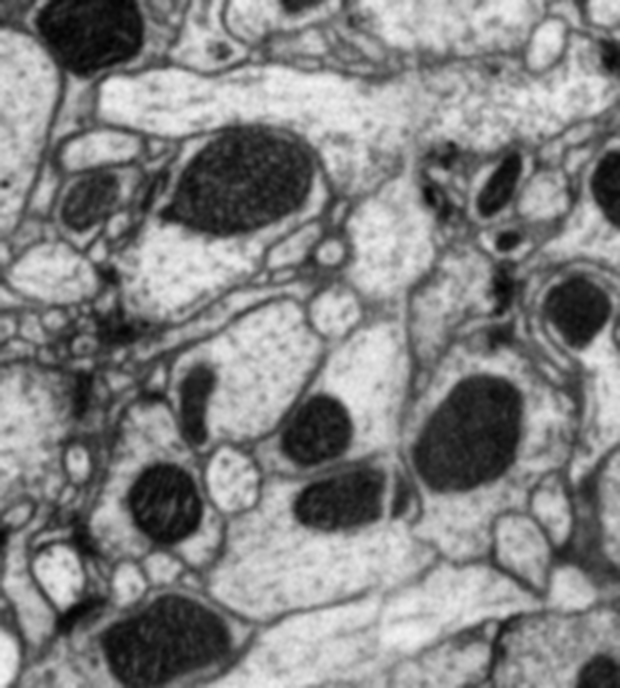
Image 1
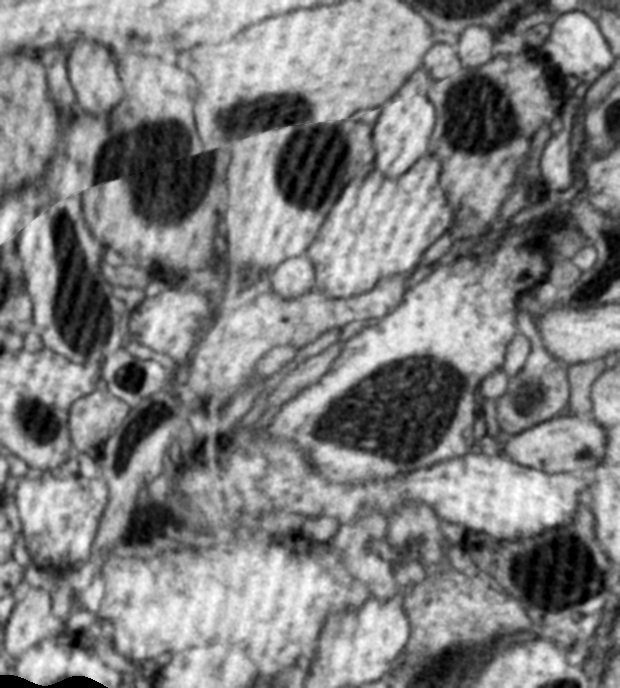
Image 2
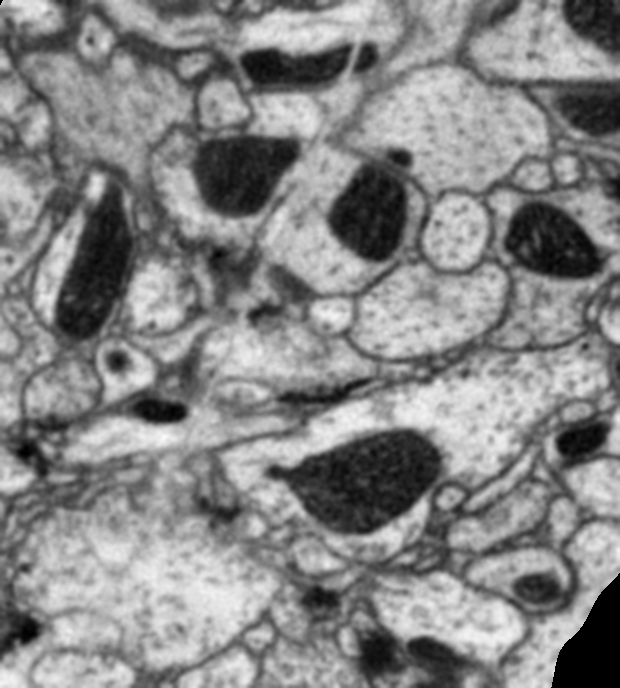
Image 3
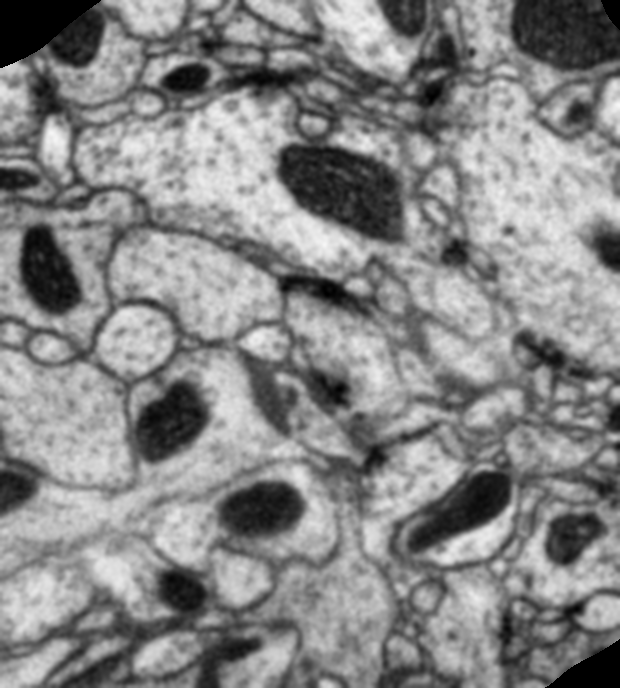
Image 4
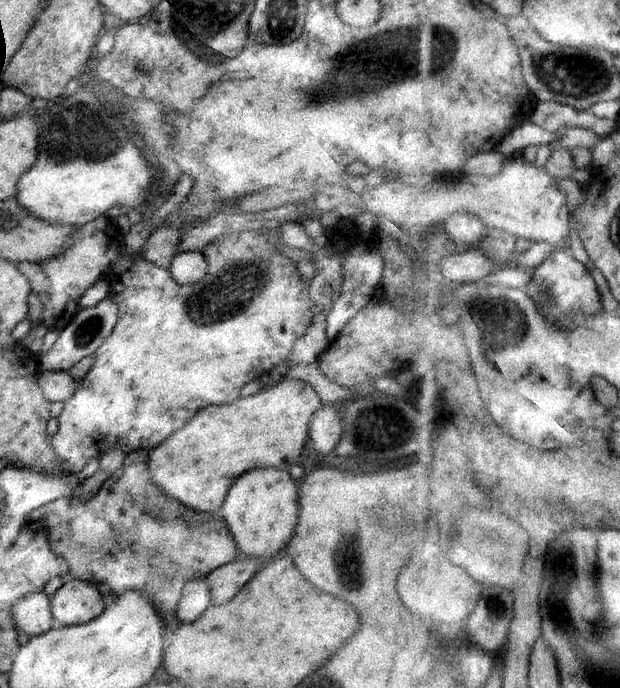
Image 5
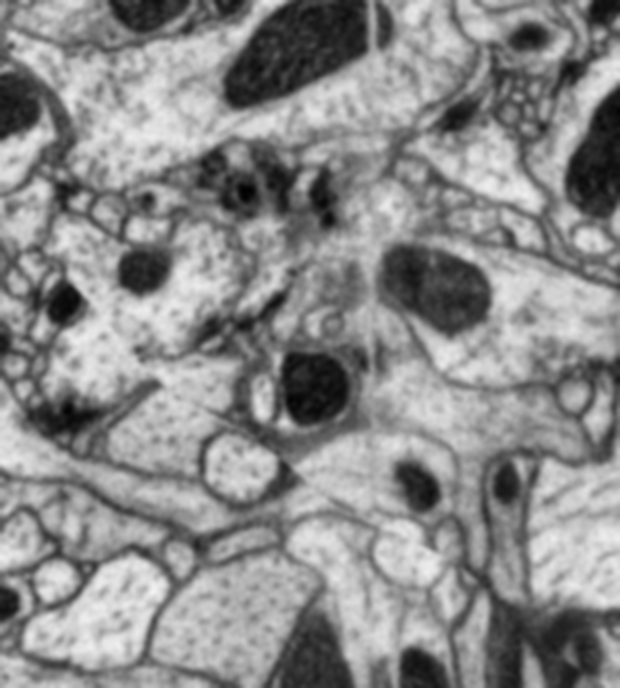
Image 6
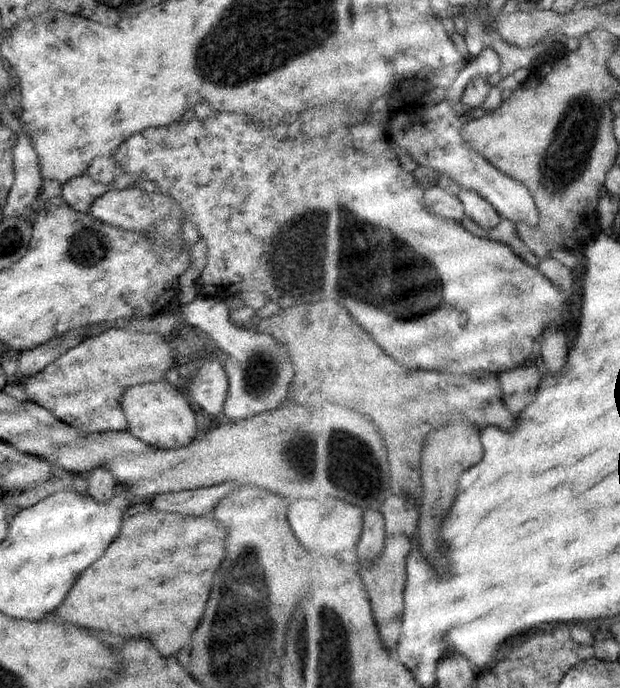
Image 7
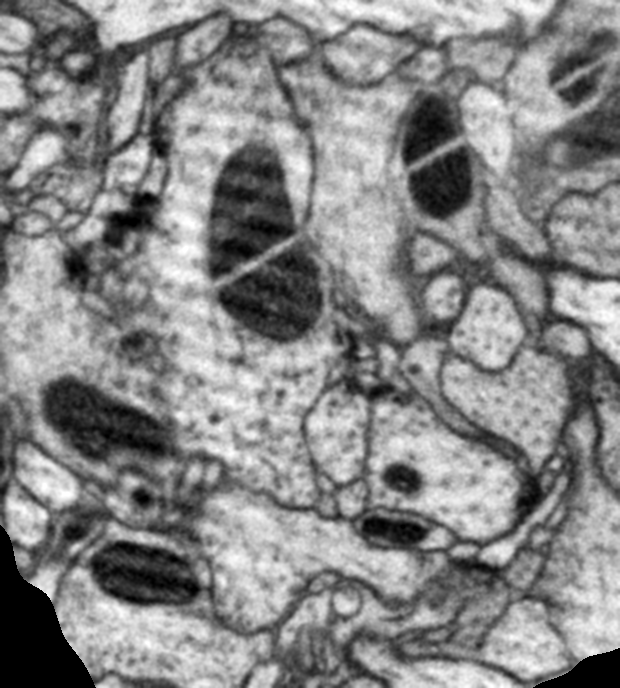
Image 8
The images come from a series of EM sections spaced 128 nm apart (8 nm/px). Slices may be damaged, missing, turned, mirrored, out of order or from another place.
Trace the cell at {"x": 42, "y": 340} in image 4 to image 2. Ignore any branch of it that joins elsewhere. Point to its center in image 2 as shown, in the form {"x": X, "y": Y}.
{"x": 441, "y": 60}

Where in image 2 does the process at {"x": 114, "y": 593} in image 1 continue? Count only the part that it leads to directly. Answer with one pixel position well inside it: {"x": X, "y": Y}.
{"x": 475, "y": 45}

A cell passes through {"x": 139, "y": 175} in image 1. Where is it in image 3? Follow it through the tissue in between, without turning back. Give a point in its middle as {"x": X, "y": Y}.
{"x": 523, "y": 509}

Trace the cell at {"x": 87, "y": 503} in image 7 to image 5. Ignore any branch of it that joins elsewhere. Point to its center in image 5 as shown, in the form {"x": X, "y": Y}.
{"x": 122, "y": 650}

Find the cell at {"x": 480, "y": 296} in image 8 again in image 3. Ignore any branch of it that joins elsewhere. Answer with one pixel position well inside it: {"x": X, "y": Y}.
{"x": 455, "y": 238}

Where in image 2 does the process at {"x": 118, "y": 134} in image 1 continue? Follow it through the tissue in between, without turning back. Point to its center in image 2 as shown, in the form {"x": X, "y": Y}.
{"x": 574, "y": 442}

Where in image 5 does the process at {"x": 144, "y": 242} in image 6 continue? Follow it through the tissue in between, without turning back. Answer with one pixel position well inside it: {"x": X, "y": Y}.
{"x": 187, "y": 268}

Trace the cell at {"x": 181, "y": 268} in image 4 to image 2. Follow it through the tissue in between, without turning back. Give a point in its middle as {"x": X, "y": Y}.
{"x": 373, "y": 229}

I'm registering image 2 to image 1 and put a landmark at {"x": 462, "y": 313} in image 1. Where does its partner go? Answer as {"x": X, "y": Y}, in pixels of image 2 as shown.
{"x": 173, "y": 300}

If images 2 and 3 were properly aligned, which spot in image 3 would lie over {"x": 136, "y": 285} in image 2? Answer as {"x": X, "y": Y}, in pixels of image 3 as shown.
{"x": 155, "y": 250}

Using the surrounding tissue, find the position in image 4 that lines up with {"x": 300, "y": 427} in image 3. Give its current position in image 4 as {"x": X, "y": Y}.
{"x": 368, "y": 280}

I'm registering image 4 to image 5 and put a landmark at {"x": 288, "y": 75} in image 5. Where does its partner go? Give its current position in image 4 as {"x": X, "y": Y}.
{"x": 537, "y": 156}

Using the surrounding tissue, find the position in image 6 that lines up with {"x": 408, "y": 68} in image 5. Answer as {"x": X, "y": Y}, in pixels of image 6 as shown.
{"x": 356, "y": 39}

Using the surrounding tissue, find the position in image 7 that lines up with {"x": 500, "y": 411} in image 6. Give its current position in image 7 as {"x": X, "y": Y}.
{"x": 452, "y": 403}

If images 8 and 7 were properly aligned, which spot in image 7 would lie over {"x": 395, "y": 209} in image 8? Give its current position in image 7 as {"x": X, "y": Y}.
{"x": 298, "y": 395}

